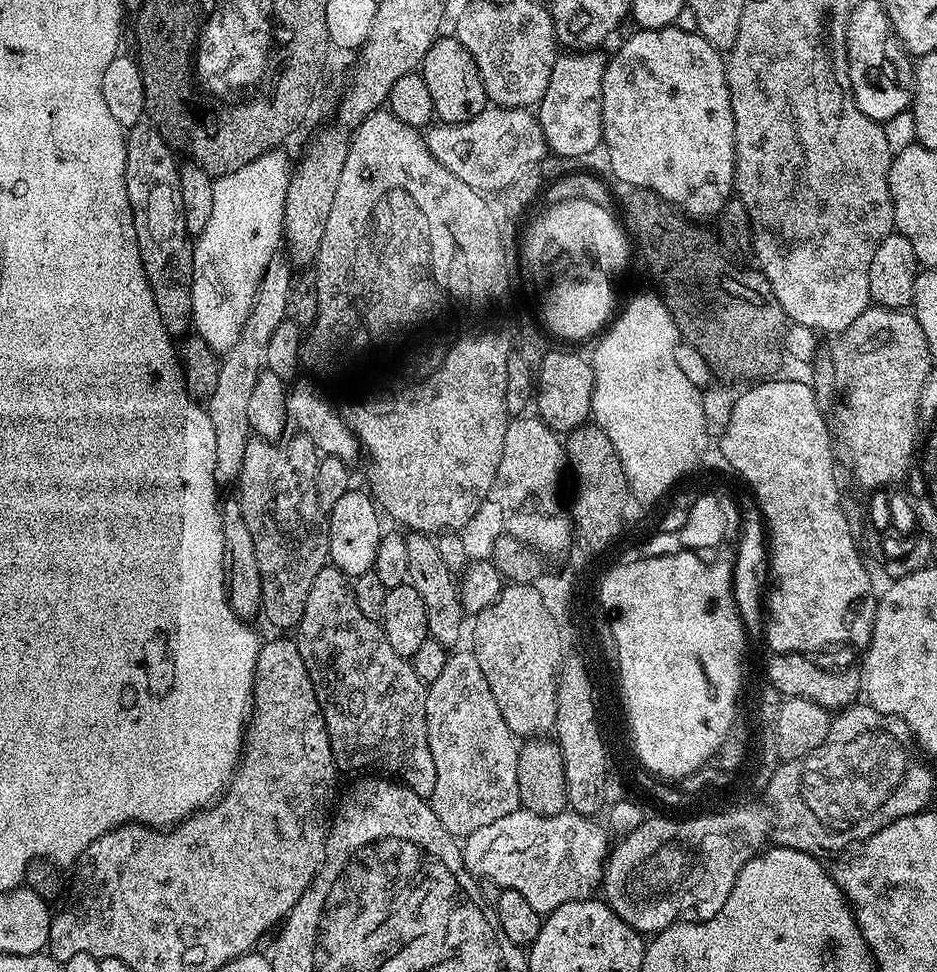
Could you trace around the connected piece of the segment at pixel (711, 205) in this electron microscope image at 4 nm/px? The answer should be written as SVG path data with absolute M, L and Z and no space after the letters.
M675 26L670 28L646 28L633 31L633 36L617 50L605 63L604 81L602 82L602 118L604 119L603 147L610 154L610 172L613 177L622 182L630 182L639 188L649 188L658 194L673 208L679 210L685 217L720 215L722 206L734 196L734 181L736 179L736 143L734 142L734 114L728 93L728 74L725 57L699 32L686 33Z

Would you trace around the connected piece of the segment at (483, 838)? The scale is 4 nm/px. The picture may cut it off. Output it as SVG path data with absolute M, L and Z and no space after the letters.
M517 810L463 837L464 865L473 876L490 878L501 890L518 890L518 894L522 894L522 898L526 898L536 912L547 914L566 902L589 899L595 893L592 891L601 887L610 851L610 836L605 825L596 822L591 816L582 816L571 810L560 812L557 816L539 816L527 810Z

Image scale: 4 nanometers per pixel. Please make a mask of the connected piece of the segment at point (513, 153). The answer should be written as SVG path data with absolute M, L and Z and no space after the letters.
M486 106L465 124L437 123L429 127L426 139L430 154L434 154L454 178L462 178L466 186L485 194L497 194L522 170L534 167L549 155L539 119L527 108Z

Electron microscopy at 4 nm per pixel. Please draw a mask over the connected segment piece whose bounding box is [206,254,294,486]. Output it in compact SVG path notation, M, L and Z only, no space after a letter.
M277 254L270 262L270 266L266 266L266 274L262 274L262 282L258 286L256 297L250 306L250 314L242 326L242 334L238 342L234 342L230 351L223 353L218 370L218 386L214 386L214 394L210 394L206 401L210 426L214 426L214 454L216 455L214 474L217 485L224 486L231 480L233 483L242 470L242 458L246 454L246 446L250 439L246 402L250 402L254 382L258 382L260 373L265 371L270 336L274 328L289 315L293 279L293 265L283 255Z

